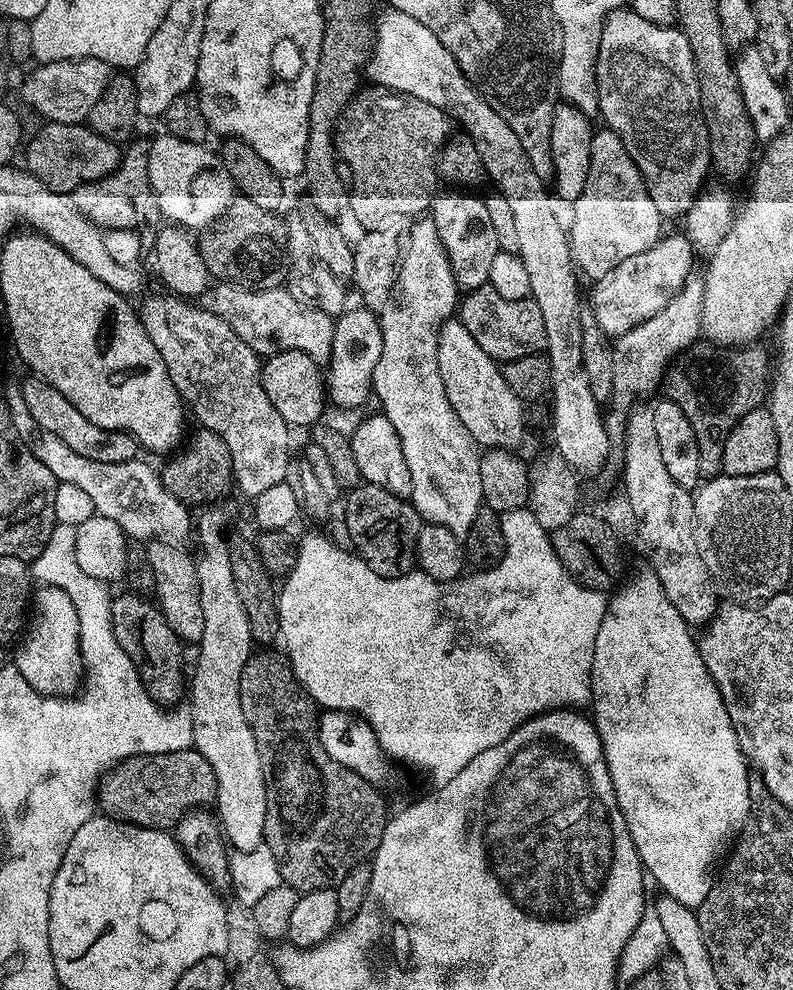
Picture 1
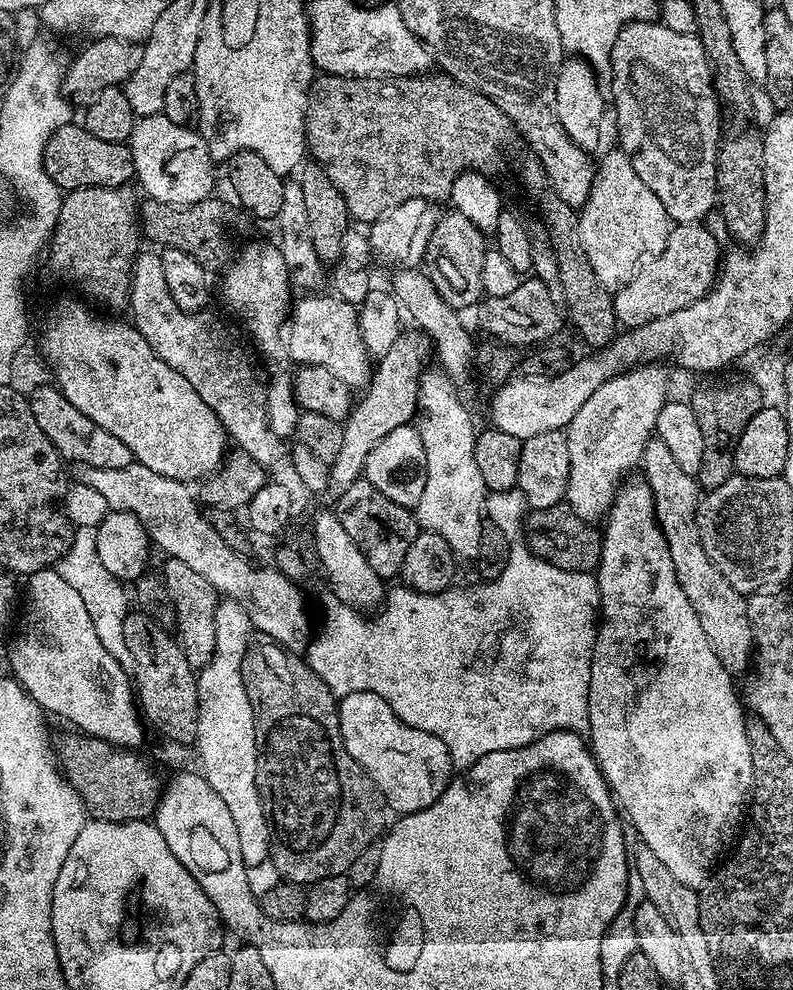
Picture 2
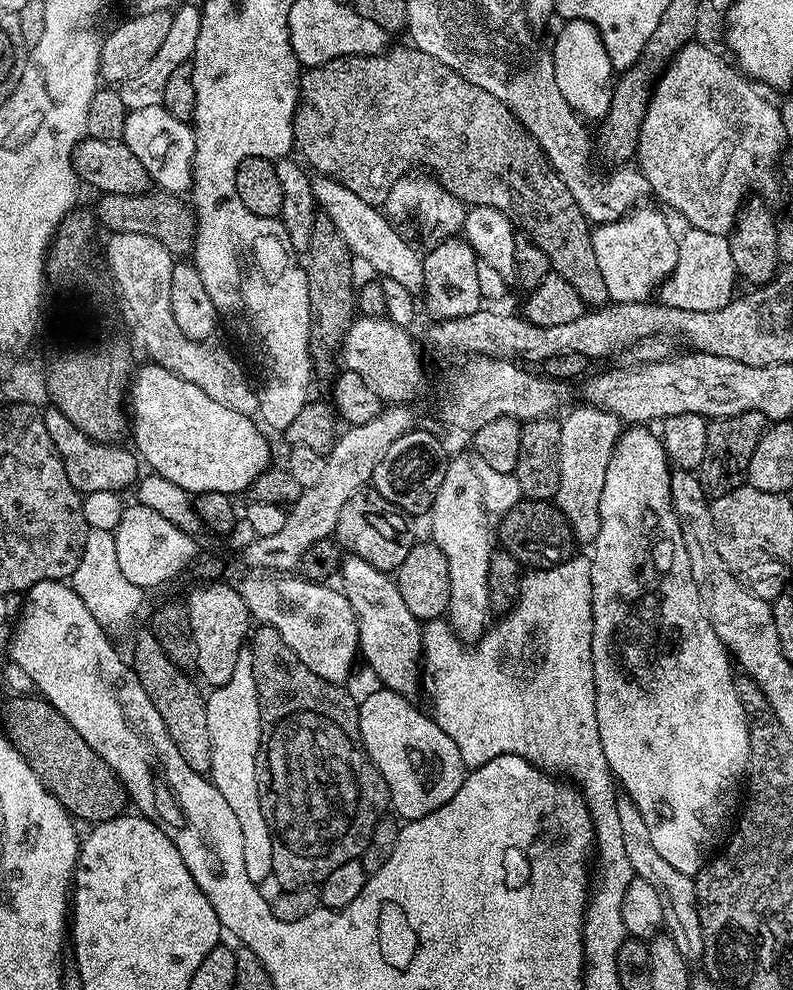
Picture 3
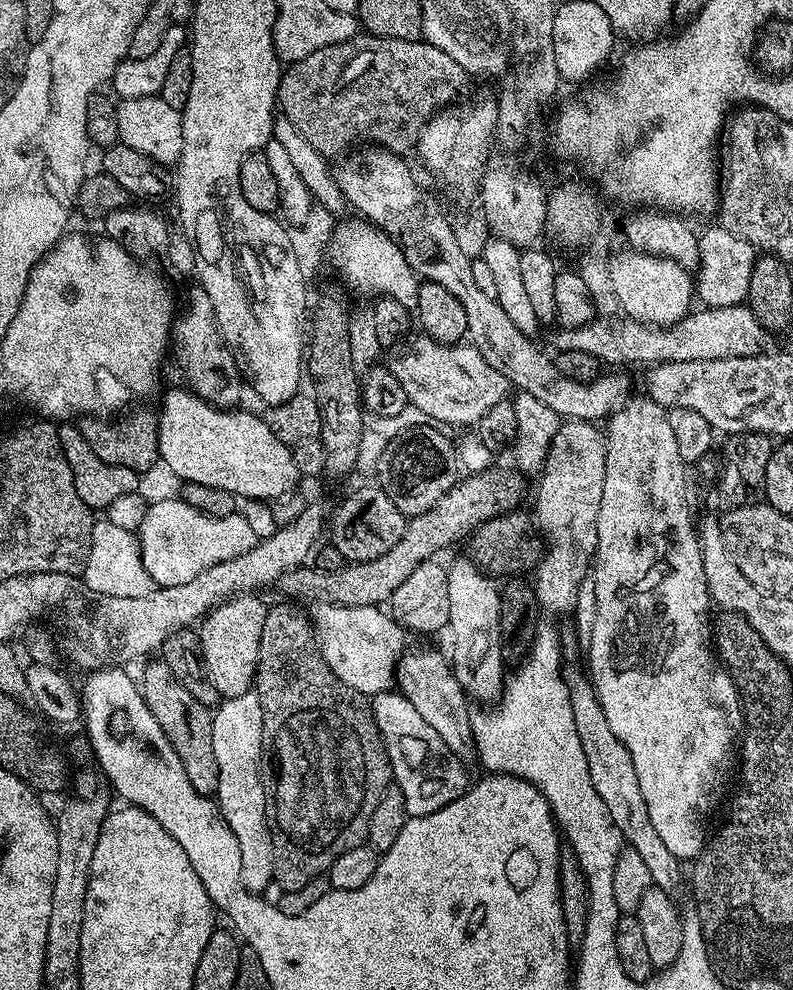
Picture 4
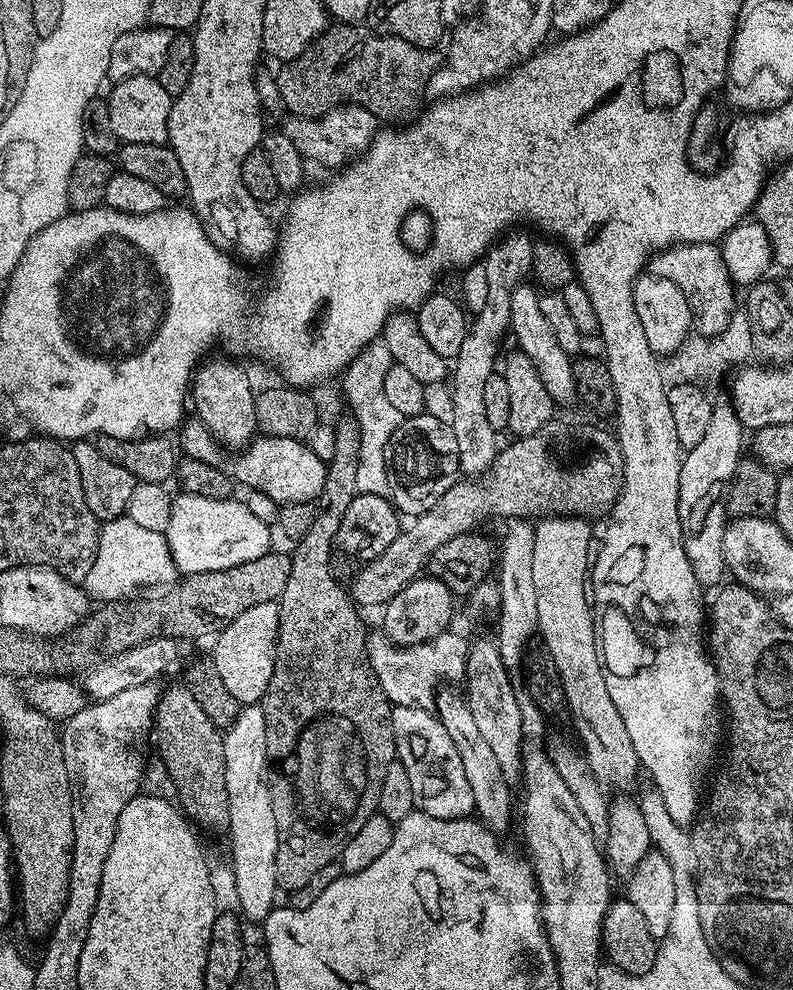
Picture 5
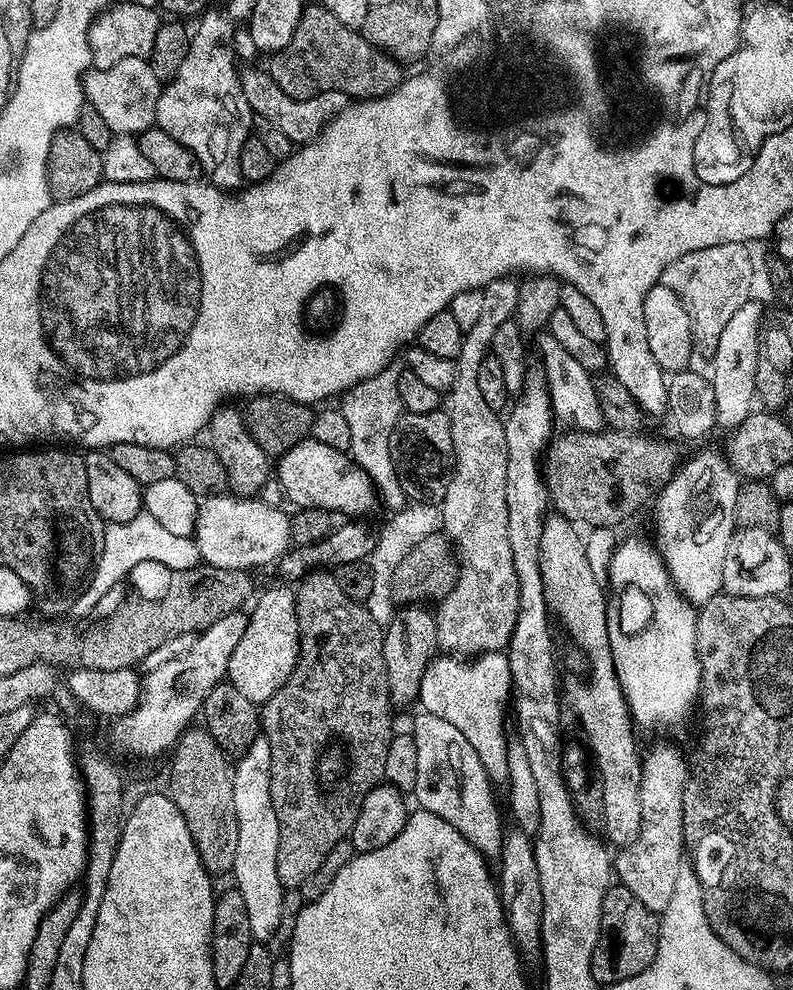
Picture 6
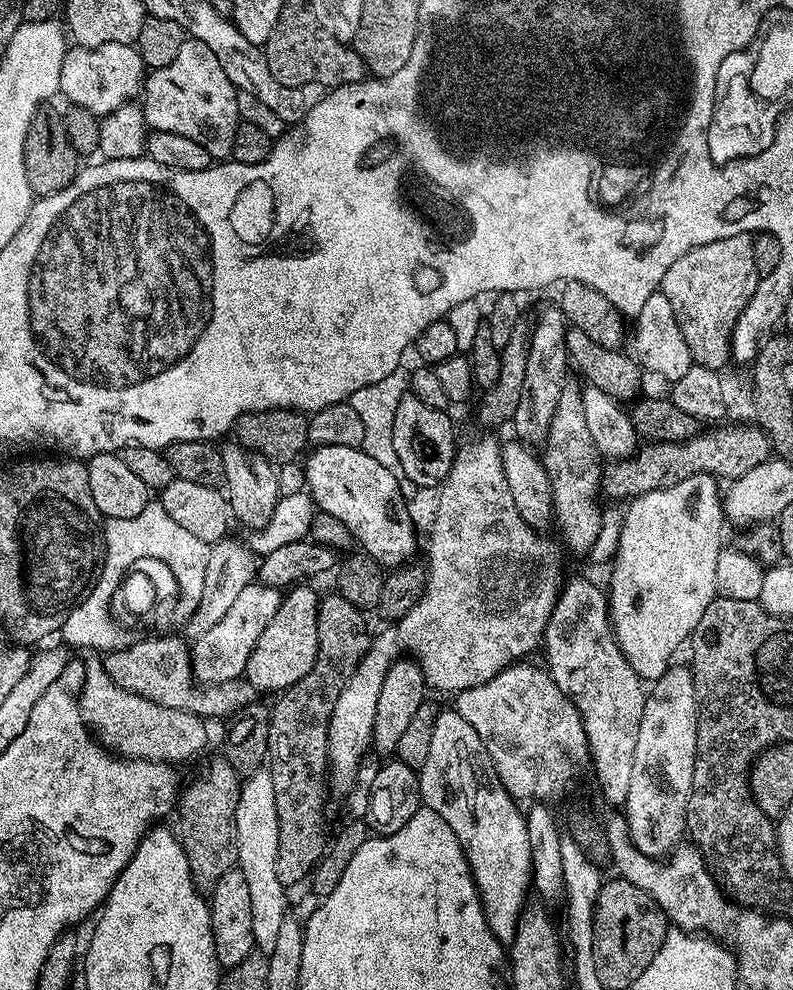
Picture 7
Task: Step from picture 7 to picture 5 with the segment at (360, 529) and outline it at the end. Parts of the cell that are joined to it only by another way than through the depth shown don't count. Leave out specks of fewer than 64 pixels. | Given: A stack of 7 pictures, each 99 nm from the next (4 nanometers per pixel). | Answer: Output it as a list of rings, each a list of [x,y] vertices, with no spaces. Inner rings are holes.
[[[260,434],[247,448],[237,451],[233,456],[236,457],[226,464],[226,471],[233,481],[245,488],[262,490],[264,494],[270,494],[270,498],[274,498],[278,505],[315,501],[326,482],[327,463],[320,460],[318,454],[309,450],[303,440],[274,438]]]

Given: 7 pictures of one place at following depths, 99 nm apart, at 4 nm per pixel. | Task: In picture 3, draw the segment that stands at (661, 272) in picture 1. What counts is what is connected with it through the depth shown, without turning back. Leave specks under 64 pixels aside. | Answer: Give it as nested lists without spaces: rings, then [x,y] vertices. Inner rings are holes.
[[[691,227],[687,233],[679,239],[678,262],[667,280],[658,289],[658,298],[670,308],[693,310],[705,313],[708,310],[718,310],[731,301],[736,294],[734,290],[738,285],[738,275],[732,258],[731,246],[728,236],[707,233],[706,230],[698,230]]]

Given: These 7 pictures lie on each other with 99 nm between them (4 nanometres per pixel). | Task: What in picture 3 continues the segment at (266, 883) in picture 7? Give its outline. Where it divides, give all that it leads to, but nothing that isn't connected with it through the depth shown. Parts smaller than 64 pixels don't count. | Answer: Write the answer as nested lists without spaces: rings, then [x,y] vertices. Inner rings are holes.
[[[242,654],[237,658],[234,674],[221,688],[207,693],[206,726],[210,726],[210,754],[212,771],[210,779],[238,818],[242,829],[242,859],[250,882],[260,885],[262,878],[272,875],[274,866],[274,842],[266,814],[262,814],[262,802],[258,798],[258,774],[256,755],[260,753],[260,707],[256,683],[252,673],[252,657]]]

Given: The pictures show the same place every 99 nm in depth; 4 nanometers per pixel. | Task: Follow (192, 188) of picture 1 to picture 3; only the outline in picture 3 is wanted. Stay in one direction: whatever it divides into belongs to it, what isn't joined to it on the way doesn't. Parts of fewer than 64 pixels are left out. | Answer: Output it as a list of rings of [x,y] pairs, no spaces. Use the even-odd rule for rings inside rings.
[[[146,106],[143,110],[128,113],[122,137],[124,145],[146,166],[153,185],[173,194],[184,194],[192,186],[192,159],[194,134],[191,123],[174,118],[162,106]]]

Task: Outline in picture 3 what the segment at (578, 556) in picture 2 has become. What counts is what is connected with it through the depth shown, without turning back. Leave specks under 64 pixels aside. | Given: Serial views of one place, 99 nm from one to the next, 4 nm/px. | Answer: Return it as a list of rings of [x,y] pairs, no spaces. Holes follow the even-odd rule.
[[[521,498],[505,516],[499,517],[499,547],[505,548],[516,563],[529,569],[554,568],[572,559],[574,541],[566,518],[552,500],[526,500]]]

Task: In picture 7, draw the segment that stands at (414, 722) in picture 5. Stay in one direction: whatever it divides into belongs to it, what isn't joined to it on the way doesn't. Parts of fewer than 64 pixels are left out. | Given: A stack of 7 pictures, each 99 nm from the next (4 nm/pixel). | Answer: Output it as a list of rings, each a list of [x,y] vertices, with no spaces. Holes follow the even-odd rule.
[[[455,710],[441,711],[434,722],[430,754],[426,754],[426,762],[418,770],[420,798],[423,807],[434,810],[454,830],[454,838],[458,838],[466,862],[472,868],[486,922],[494,938],[508,946],[518,930],[520,912],[533,887],[530,834],[526,834],[525,813],[522,808],[520,812],[516,805],[519,803],[509,796],[491,768],[492,760],[474,726]],[[487,772],[488,788],[480,788]]]

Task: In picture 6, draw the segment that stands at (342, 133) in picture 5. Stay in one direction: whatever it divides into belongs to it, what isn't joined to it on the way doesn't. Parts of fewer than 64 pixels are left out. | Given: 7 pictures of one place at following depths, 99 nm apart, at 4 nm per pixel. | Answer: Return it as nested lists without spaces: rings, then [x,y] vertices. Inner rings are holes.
[[[260,68],[243,69],[240,72],[240,85],[253,113],[259,119],[270,122],[277,130],[282,130],[282,134],[286,134],[286,138],[290,138],[293,145],[296,146],[314,140],[318,133],[324,129],[325,124],[329,124],[333,116],[348,108],[352,102],[351,97],[338,90],[320,92],[317,96],[311,96],[305,100],[295,100],[290,98],[290,94],[286,94],[286,90],[277,86],[265,69],[263,72]]]

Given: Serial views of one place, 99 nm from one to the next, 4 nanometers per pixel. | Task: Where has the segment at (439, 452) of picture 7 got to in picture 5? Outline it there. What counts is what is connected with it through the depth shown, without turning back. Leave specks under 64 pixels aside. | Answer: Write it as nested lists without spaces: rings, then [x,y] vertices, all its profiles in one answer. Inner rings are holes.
[[[431,414],[410,416],[404,419],[398,426],[398,430],[390,434],[384,461],[390,478],[390,499],[396,505],[397,513],[405,517],[408,515],[408,518],[421,516],[426,510],[430,510],[430,506],[434,506],[434,502],[438,502],[438,498],[442,498],[442,494],[446,494],[446,490],[450,490],[450,486],[454,486],[462,476],[458,443],[454,438],[451,423],[444,421],[443,424],[438,417],[431,416]]]

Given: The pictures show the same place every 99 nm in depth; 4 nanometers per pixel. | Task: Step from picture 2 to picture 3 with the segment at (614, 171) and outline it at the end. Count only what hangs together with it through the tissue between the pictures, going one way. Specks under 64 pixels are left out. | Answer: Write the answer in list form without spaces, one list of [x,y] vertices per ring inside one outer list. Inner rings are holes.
[[[637,206],[618,221],[592,228],[592,249],[598,258],[598,270],[602,270],[602,282],[606,282],[609,301],[617,304],[642,304],[649,299],[648,296],[657,291],[660,285],[671,275],[678,262],[678,240],[672,237],[672,228],[668,220],[659,212],[661,209]]]

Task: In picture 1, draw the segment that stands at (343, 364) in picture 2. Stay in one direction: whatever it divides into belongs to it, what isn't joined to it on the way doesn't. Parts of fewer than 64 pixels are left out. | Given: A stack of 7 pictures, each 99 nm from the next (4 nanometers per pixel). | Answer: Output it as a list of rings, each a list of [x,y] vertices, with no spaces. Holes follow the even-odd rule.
[[[220,282],[211,289],[207,300],[207,307],[214,315],[225,320],[230,326],[230,330],[234,330],[234,334],[238,334],[238,338],[242,338],[242,342],[246,342],[246,346],[250,346],[250,350],[254,350],[261,358],[267,358],[275,352],[285,352],[286,350],[302,350],[318,362],[327,362],[331,358],[331,344],[336,328],[333,317],[327,316],[322,310],[298,302],[298,298],[291,296],[287,287],[281,286],[255,292],[249,288],[240,288],[236,284]]]

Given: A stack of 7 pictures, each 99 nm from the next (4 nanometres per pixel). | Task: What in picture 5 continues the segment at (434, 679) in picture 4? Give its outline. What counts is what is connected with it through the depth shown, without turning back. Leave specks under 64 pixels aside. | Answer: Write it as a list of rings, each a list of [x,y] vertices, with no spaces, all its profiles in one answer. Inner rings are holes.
[[[439,689],[434,698],[434,710],[445,727],[446,732],[454,741],[458,749],[458,756],[462,758],[462,766],[466,773],[466,782],[469,783],[474,795],[474,810],[481,823],[497,834],[503,834],[512,820],[512,786],[505,780],[502,766],[491,750],[490,745],[479,732],[474,716],[463,695],[458,696],[452,690]]]

